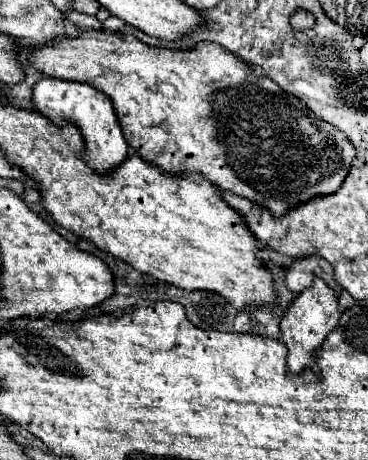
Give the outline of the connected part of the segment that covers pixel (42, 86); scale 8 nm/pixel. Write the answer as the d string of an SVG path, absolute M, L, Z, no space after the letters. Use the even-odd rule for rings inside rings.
M44 76L42 80L38 80L34 84L32 102L50 120L54 120L54 122L66 122L68 120L68 122L74 122L82 130L82 136L86 140L84 160L94 170L98 170L100 174L116 168L122 162L122 158L128 156L128 142L122 136L120 122L116 118L112 102L110 102L110 98L106 98L106 94L102 94L94 86L90 86L86 82L80 84L80 82Z

